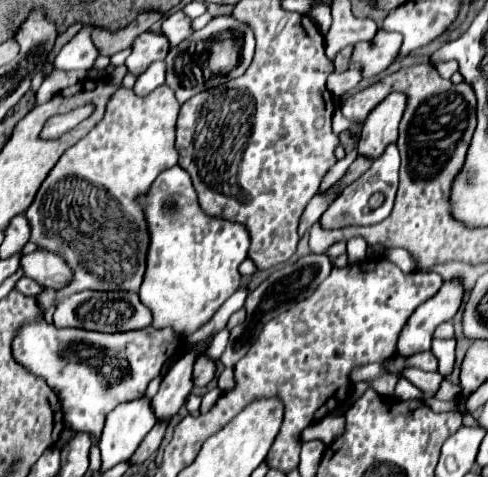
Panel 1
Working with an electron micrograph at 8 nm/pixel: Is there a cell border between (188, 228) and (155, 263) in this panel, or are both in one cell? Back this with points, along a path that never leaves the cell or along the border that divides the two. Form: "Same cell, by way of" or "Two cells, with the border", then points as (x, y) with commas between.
Same cell, by way of (162, 238), (153, 254)

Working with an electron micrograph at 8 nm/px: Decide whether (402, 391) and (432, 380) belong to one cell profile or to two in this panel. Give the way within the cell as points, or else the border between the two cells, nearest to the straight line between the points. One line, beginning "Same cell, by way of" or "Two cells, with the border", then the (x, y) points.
Two cells, with the border (401, 376), (407, 378), (410, 382), (413, 382), (418, 388), (420, 388), (420, 390), (423, 390), (428, 396)

